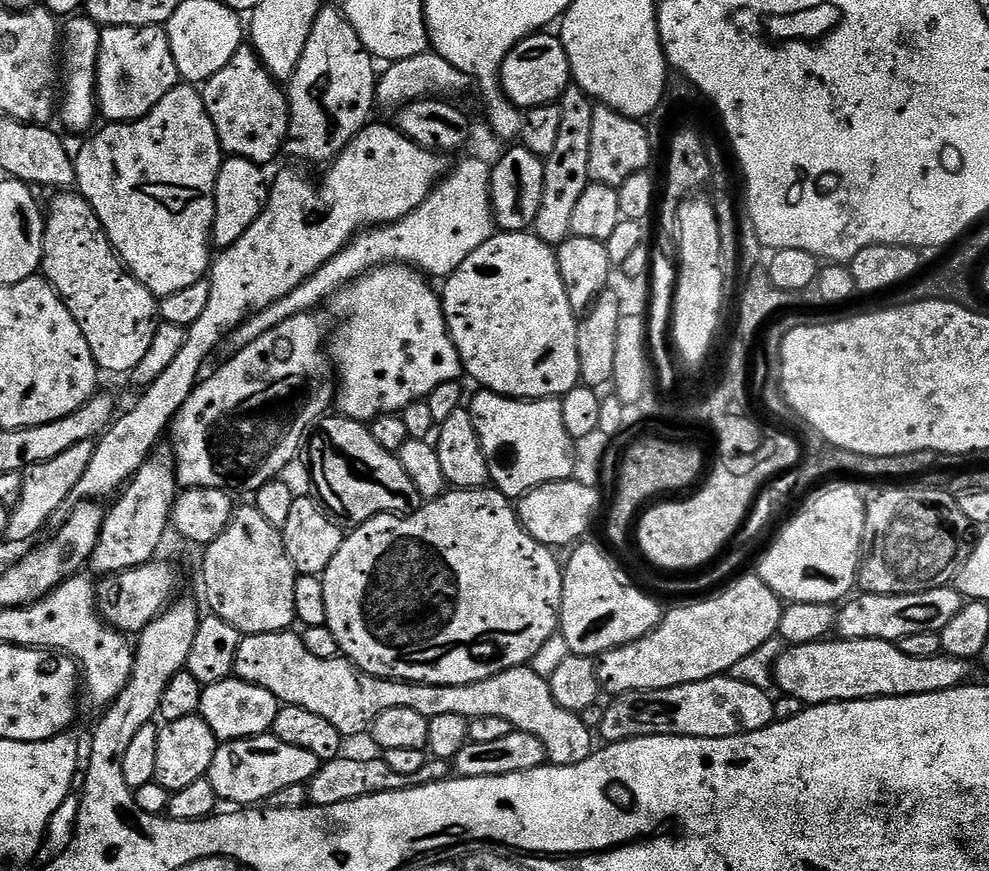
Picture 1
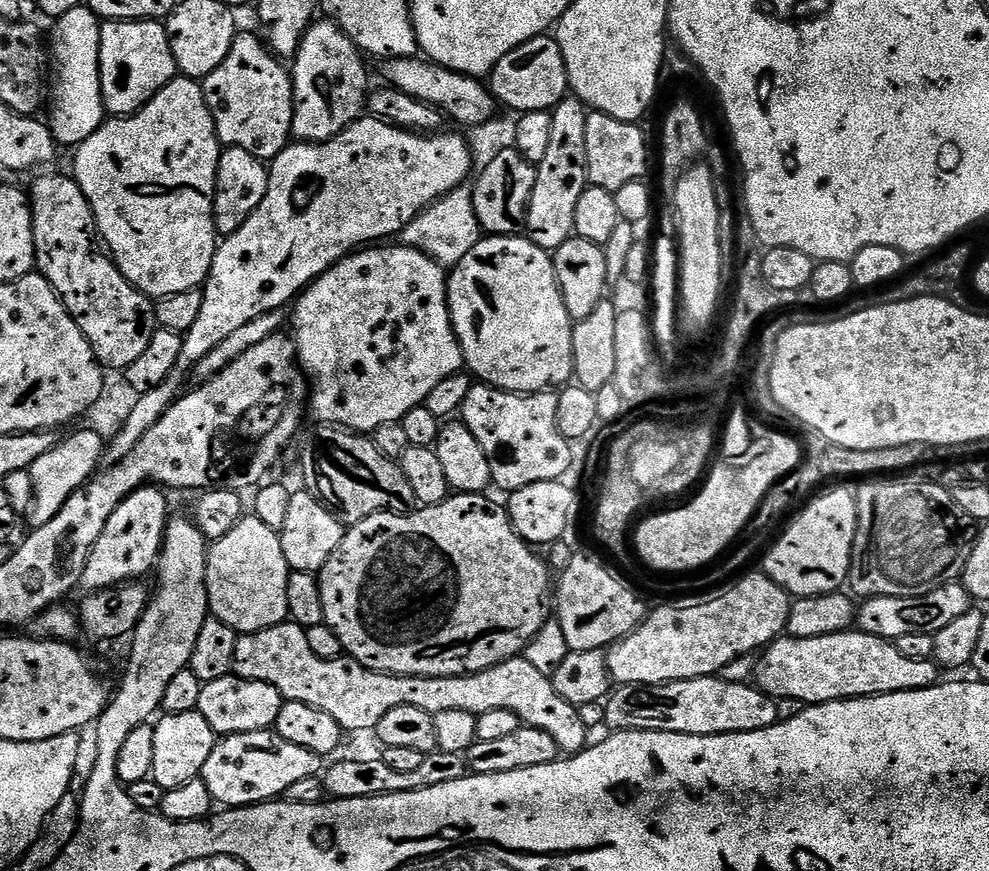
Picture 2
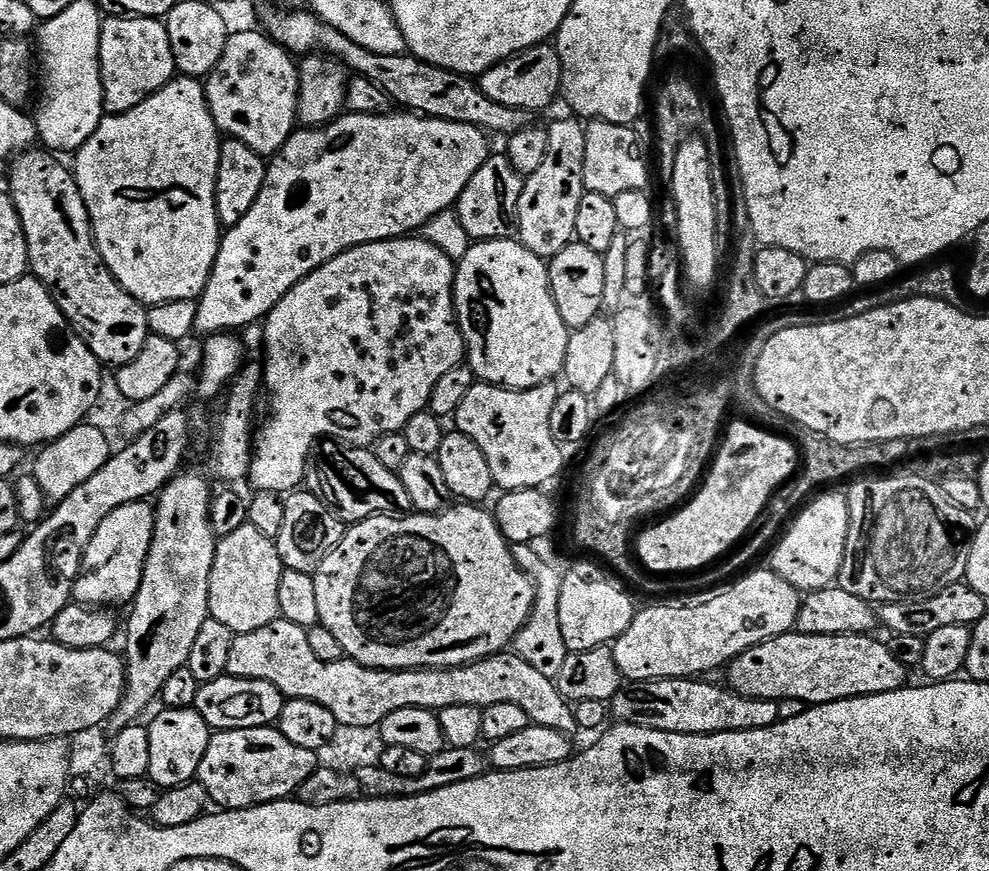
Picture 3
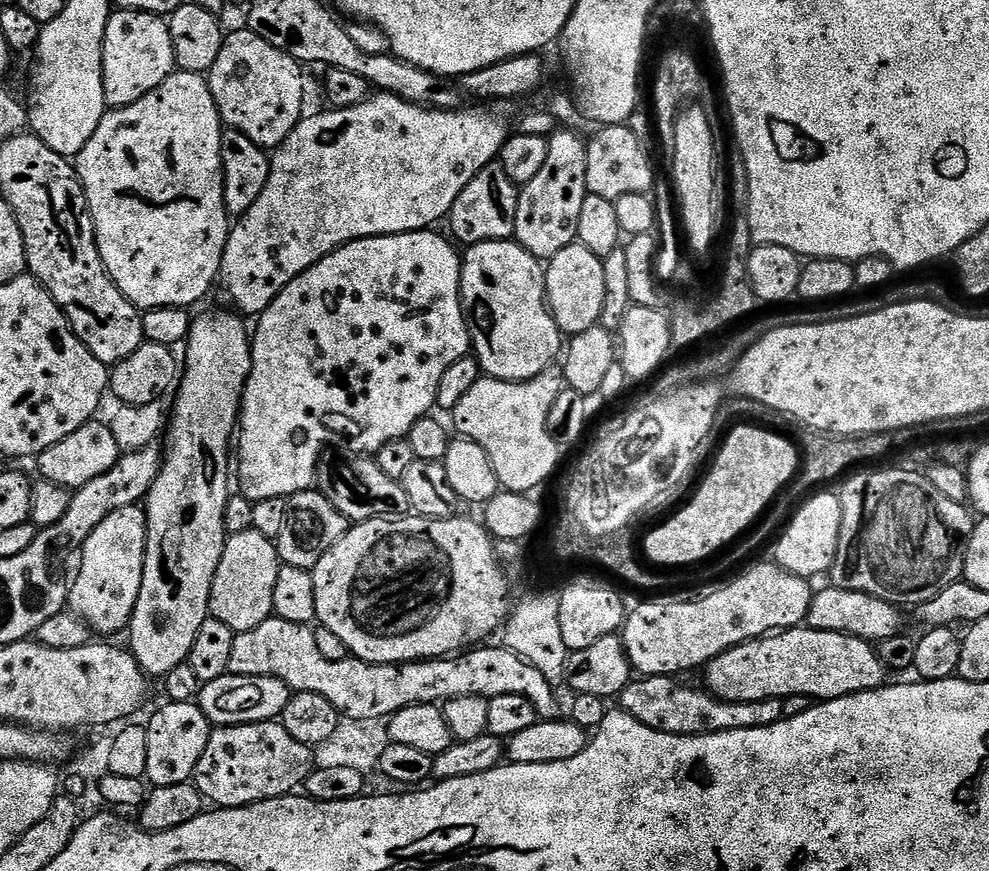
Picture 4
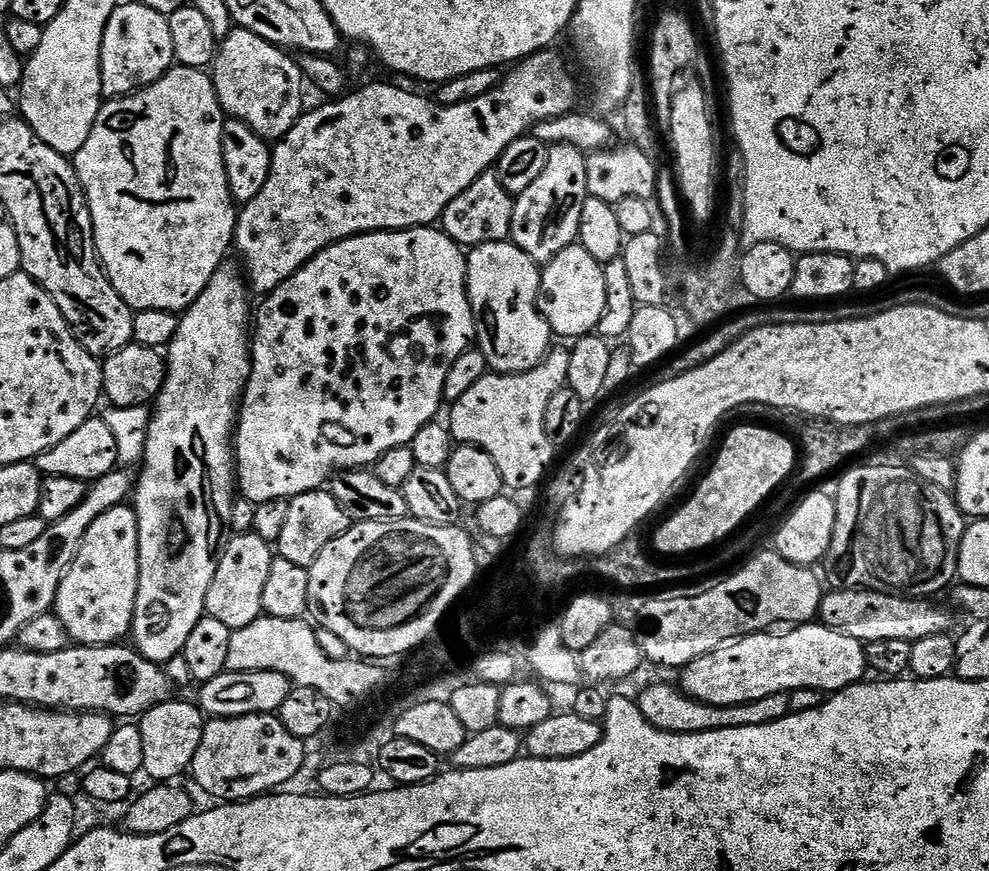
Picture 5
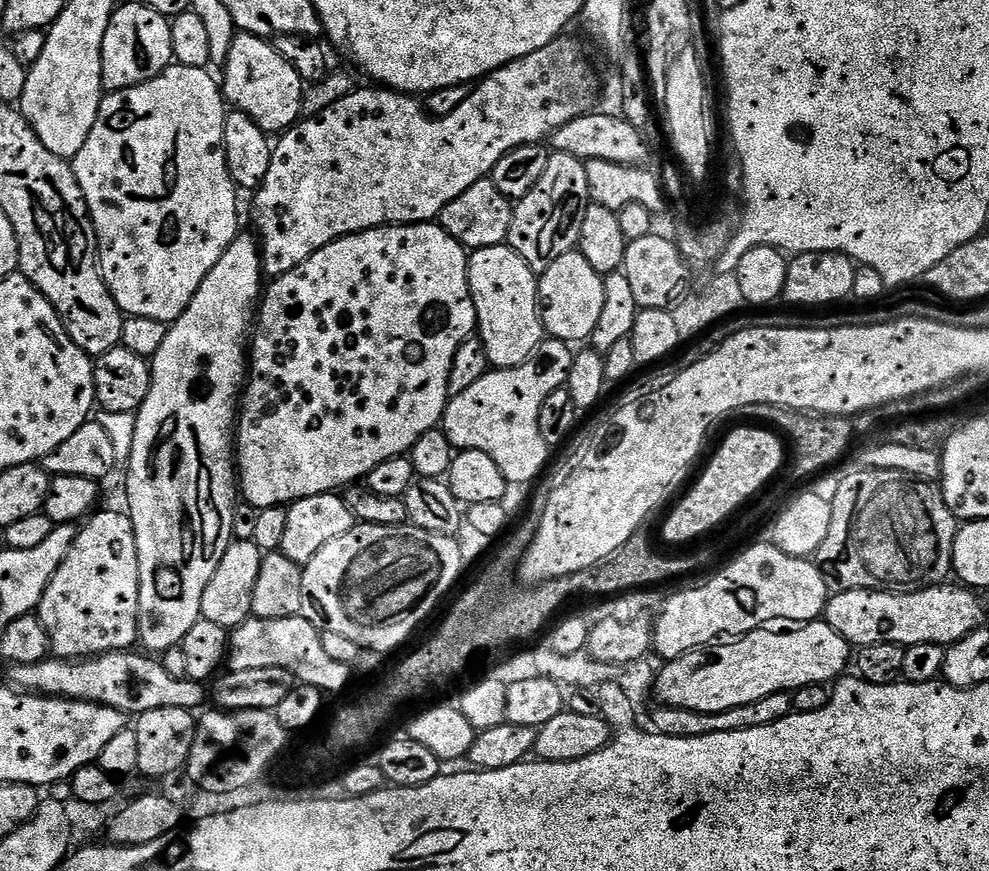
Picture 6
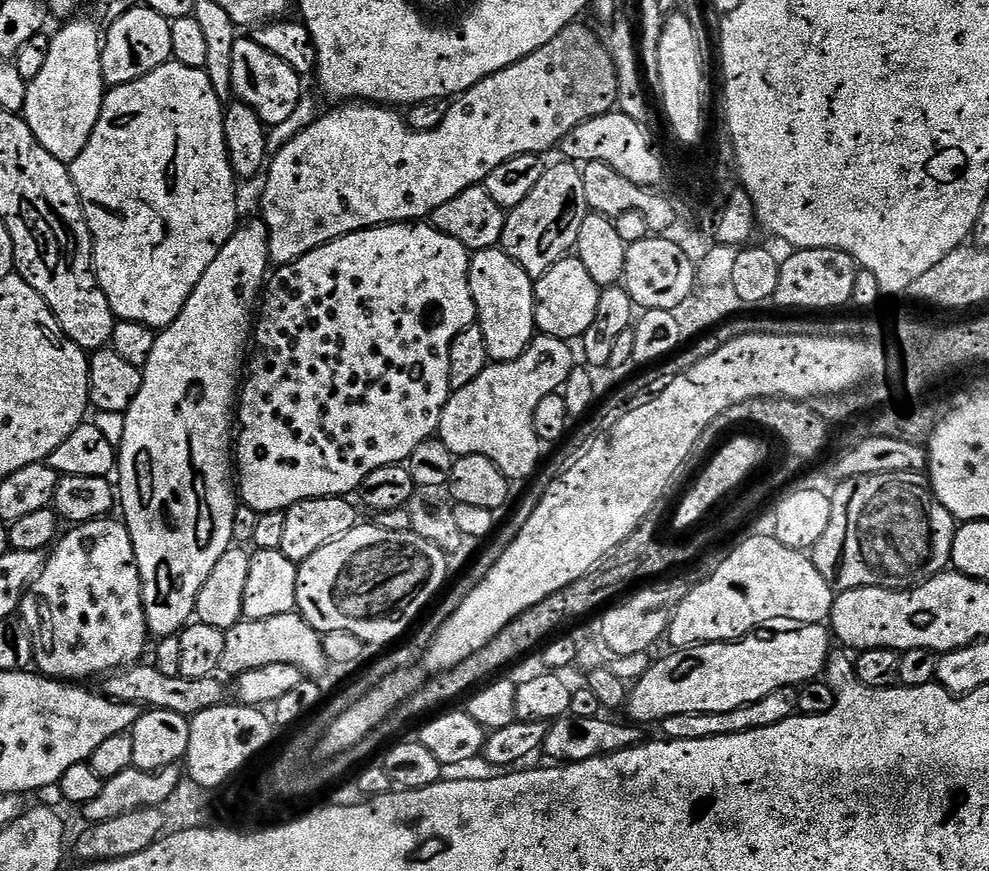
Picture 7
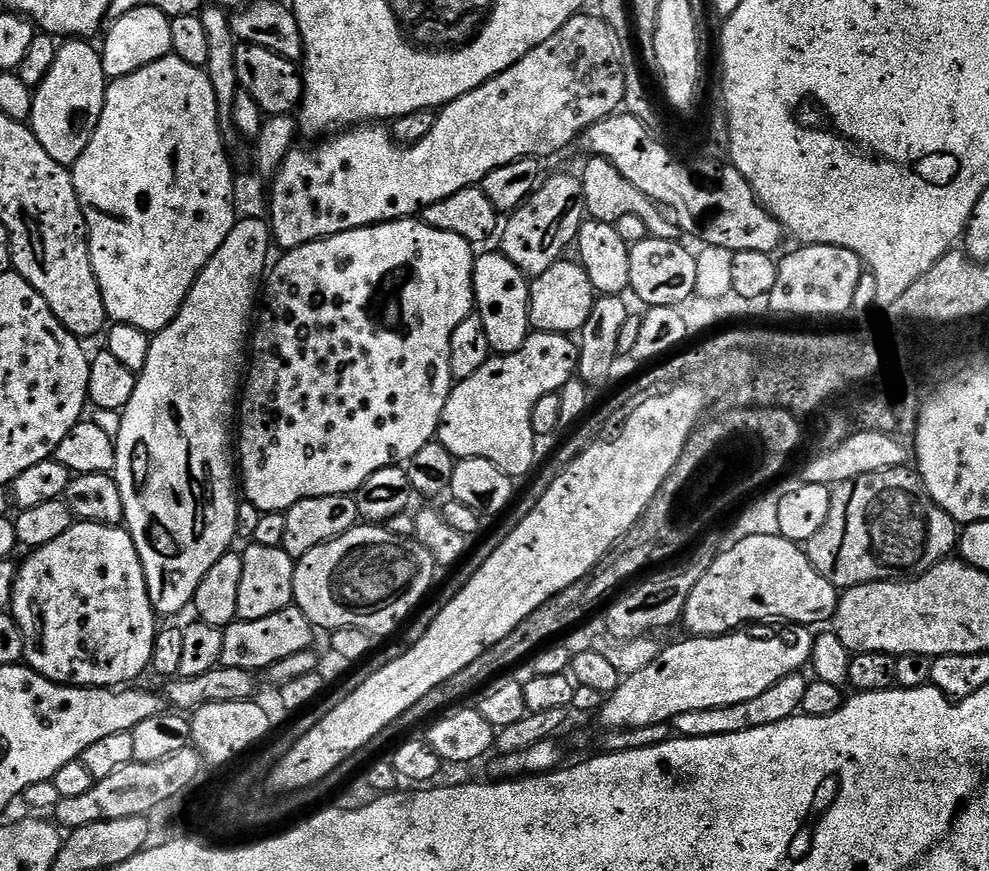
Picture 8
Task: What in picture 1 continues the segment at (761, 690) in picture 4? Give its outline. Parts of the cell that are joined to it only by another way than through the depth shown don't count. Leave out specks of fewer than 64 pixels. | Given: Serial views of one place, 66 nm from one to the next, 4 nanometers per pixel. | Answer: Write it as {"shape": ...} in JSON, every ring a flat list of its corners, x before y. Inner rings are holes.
{"shape":[[825,638,816,640,812,644,797,644,788,646,783,649,785,652,776,660,776,684,781,689,783,695,798,698,806,706,834,706,839,700,879,700,889,696,917,696,918,694,934,694,942,690,950,690,951,688,959,688,961,684,969,679,968,676,972,672,973,665,967,660,959,660,953,656,945,656,943,654,934,658,910,658,910,654,902,654,899,643,891,640,842,640,839,638]]}

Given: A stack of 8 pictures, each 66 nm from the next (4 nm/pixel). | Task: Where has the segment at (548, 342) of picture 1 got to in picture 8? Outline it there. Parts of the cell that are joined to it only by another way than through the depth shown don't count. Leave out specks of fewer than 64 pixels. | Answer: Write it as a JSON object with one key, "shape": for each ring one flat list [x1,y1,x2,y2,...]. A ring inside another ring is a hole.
{"shape":[[493,250,493,252,484,252,475,257,472,266,472,289,476,295,474,301,475,311,482,318,482,322,486,326,486,334,490,338,490,346,493,353,505,356,511,352,517,352,525,342,527,342,530,329,528,327,528,285,529,277,522,274,522,270,518,270,518,266,514,266,514,262,510,262,510,258,506,258,503,252]]}

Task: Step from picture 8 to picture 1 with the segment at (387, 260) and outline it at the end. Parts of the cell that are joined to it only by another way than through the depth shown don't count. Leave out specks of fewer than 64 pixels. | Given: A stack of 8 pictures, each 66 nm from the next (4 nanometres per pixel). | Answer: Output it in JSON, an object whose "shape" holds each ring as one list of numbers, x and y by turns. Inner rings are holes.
{"shape":[[382,264,362,273,330,297,332,312,340,319,336,333,330,336,330,355,338,373,334,404,339,415,371,422,380,416,400,414,415,400,423,400,438,390,442,382,457,382,465,375,464,363,448,332,441,293,428,283,425,273,407,264]]}

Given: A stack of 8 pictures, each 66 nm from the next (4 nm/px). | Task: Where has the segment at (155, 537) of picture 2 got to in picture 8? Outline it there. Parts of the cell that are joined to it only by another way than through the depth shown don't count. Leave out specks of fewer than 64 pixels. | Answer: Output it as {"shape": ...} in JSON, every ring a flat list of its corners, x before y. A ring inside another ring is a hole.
{"shape":[[83,522,73,523,66,534,54,538,54,542,46,542,46,546,33,548,27,553,28,556,16,569,16,581,12,591,10,614,15,618,16,625,22,630,24,639,23,663,33,668,42,678,46,678,55,684,70,684,74,688,116,688,128,686,145,671,149,671,154,654,154,638,158,631,158,617,154,606,150,602,150,594,146,590,146,574,142,570,142,562,138,550,134,546,134,538,129,534,127,527,115,524,86,524]]}

